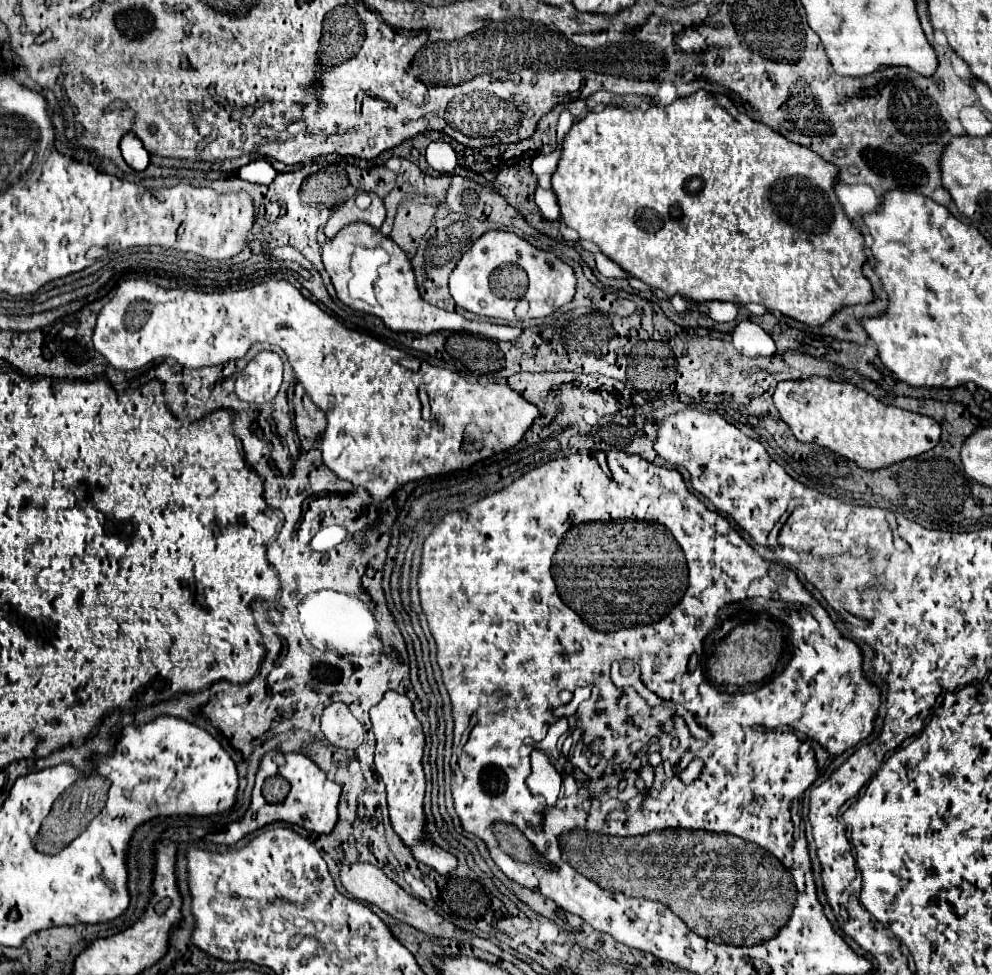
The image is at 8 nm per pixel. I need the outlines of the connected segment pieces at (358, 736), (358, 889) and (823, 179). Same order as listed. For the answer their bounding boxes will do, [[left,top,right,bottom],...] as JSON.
[[321,703,365,751],[341,863,457,939],[551,91,873,327]]

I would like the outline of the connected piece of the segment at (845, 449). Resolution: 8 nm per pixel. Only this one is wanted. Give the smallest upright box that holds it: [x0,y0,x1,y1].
[773,375,941,469]

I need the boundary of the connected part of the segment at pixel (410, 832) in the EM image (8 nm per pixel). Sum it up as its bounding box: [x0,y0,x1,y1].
[371,691,459,877]

